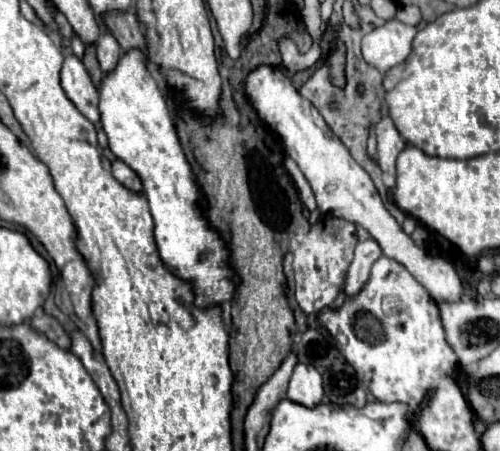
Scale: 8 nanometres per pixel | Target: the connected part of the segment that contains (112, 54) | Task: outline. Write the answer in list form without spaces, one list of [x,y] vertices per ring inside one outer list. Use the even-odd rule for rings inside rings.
[[[109,32],[101,34],[101,38],[97,42],[97,60],[101,64],[101,70],[105,74],[109,74],[111,70],[115,70],[115,66],[117,66],[117,62],[119,62],[121,56],[123,56],[123,50],[119,48],[117,40]]]

